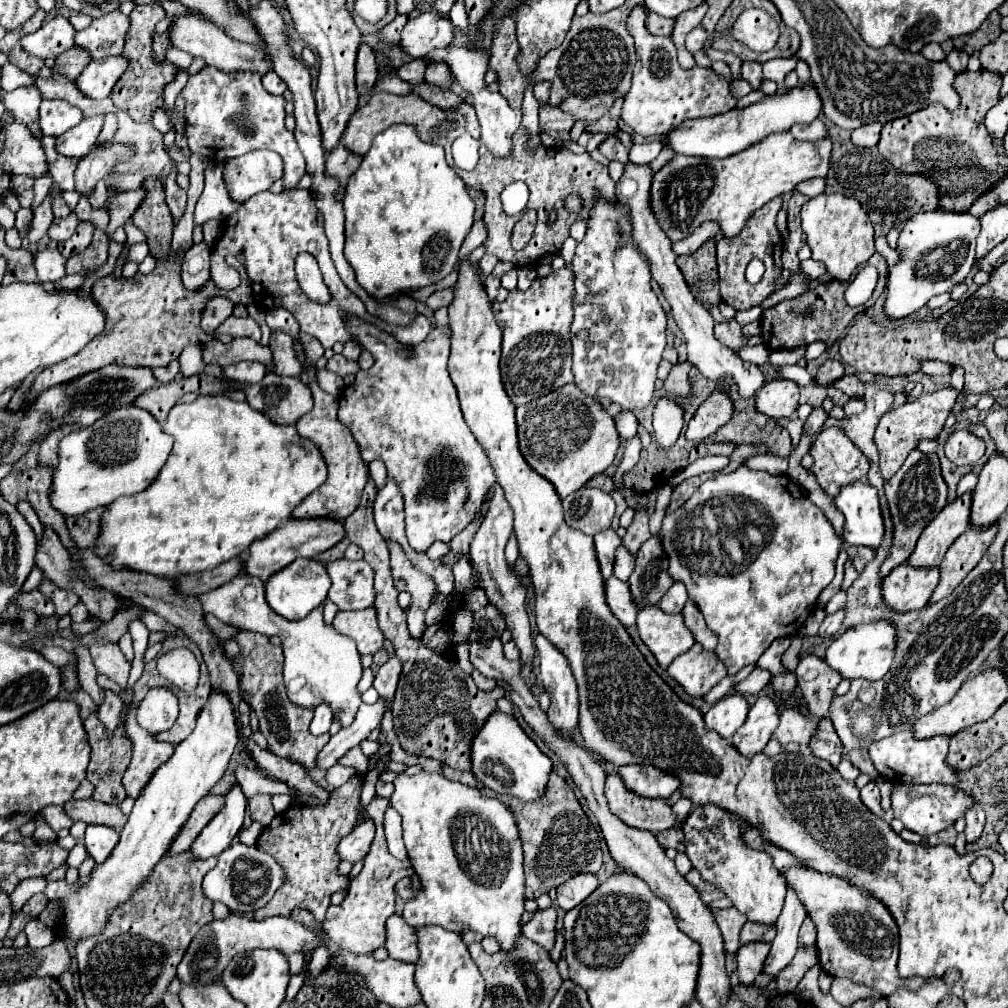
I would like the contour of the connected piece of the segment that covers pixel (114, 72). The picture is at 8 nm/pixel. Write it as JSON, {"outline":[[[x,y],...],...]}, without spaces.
{"outline":[[[109,56],[103,60],[93,60],[77,76],[75,86],[79,92],[93,100],[103,100],[111,94],[119,76],[127,70],[127,60],[123,56]]]}

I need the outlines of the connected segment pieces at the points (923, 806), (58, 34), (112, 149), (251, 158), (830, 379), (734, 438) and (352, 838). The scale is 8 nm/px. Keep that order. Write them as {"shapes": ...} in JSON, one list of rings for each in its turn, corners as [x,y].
{"shapes":[[[[897,784],[893,788],[891,800],[893,800],[895,818],[899,818],[907,830],[917,832],[919,836],[931,836],[943,832],[945,828],[953,826],[959,818],[963,818],[965,812],[971,810],[977,802],[965,790],[943,784]]],[[[55,16],[53,20],[45,22],[35,34],[23,36],[21,48],[27,54],[33,54],[37,58],[57,58],[61,52],[69,50],[73,46],[75,28],[71,22],[63,16]]],[[[105,144],[95,146],[85,158],[79,160],[75,172],[75,190],[83,196],[91,196],[95,184],[105,178],[119,160],[129,160],[133,150],[125,144]]],[[[255,150],[225,162],[223,182],[229,198],[247,202],[253,194],[269,190],[283,176],[283,160],[271,150]]],[[[827,360],[815,374],[815,382],[817,386],[831,386],[835,380],[839,380],[839,376],[843,376],[845,370],[843,370],[843,364],[837,362],[837,360]]],[[[731,384],[728,394],[734,404],[734,414],[729,424],[725,424],[717,434],[711,436],[713,442],[735,442],[753,444],[763,442],[771,448],[771,454],[787,458],[791,454],[791,438],[783,424],[771,422],[767,416],[755,410],[755,398],[743,399],[737,394],[736,384]]],[[[371,818],[359,822],[355,826],[355,830],[345,836],[339,844],[339,856],[341,860],[349,860],[349,862],[359,862],[367,856],[369,848],[371,848],[371,840],[375,836],[375,824]]]]}

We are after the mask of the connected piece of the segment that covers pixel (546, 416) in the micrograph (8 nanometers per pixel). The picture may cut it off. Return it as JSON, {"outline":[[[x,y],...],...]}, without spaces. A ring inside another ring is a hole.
{"outline":[[[565,384],[531,404],[523,404],[515,414],[519,450],[525,462],[553,484],[559,498],[577,492],[587,480],[603,474],[619,448],[619,434],[613,418],[595,398],[581,396],[575,384]]]}

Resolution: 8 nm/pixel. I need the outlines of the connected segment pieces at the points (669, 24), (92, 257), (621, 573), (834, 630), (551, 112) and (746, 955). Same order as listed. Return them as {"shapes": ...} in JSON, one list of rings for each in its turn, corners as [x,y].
{"shapes":[[[[649,14],[647,16],[647,30],[651,32],[651,34],[655,34],[655,36],[671,36],[671,30],[673,30],[673,24],[675,24],[675,20],[671,20],[671,18],[663,18],[663,16],[659,16],[659,14]]],[[[95,230],[91,246],[81,252],[79,256],[71,256],[67,262],[67,274],[79,274],[89,272],[99,266],[103,266],[107,260],[107,236],[101,230]]],[[[619,546],[619,548],[617,548],[613,574],[615,574],[619,580],[627,582],[627,578],[631,576],[631,572],[633,572],[633,568],[635,568],[635,560],[633,560],[633,558],[635,558],[635,556],[633,556],[625,546]]],[[[843,610],[825,616],[825,620],[823,620],[817,636],[819,636],[819,638],[829,638],[829,636],[839,634],[839,632],[841,632],[841,622],[843,622]]],[[[541,104],[539,108],[539,122],[549,130],[549,134],[559,140],[559,142],[569,142],[571,140],[571,128],[575,126],[575,120],[567,116],[567,112],[559,108],[551,108],[549,104]]],[[[755,942],[755,944],[747,944],[747,946],[739,948],[739,952],[737,952],[737,976],[739,976],[741,984],[749,986],[755,980],[755,976],[763,970],[763,964],[765,964],[769,950],[771,950],[771,946],[763,944],[763,942]]]]}

